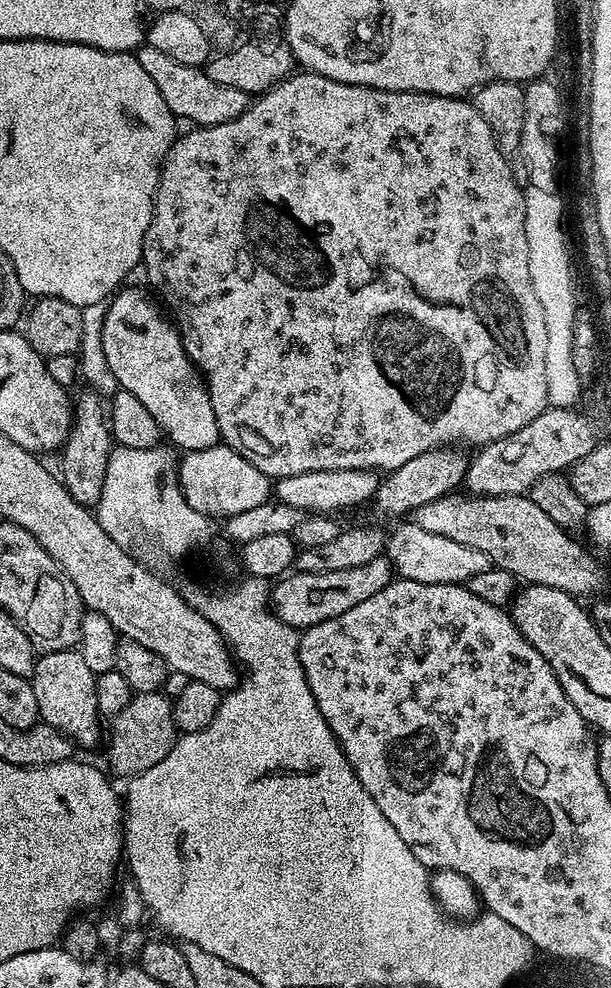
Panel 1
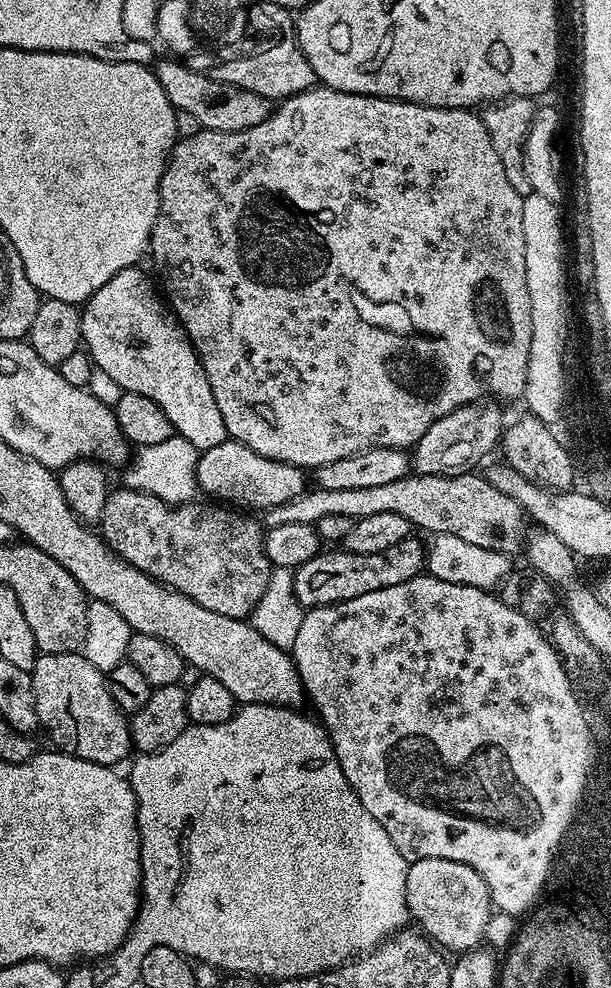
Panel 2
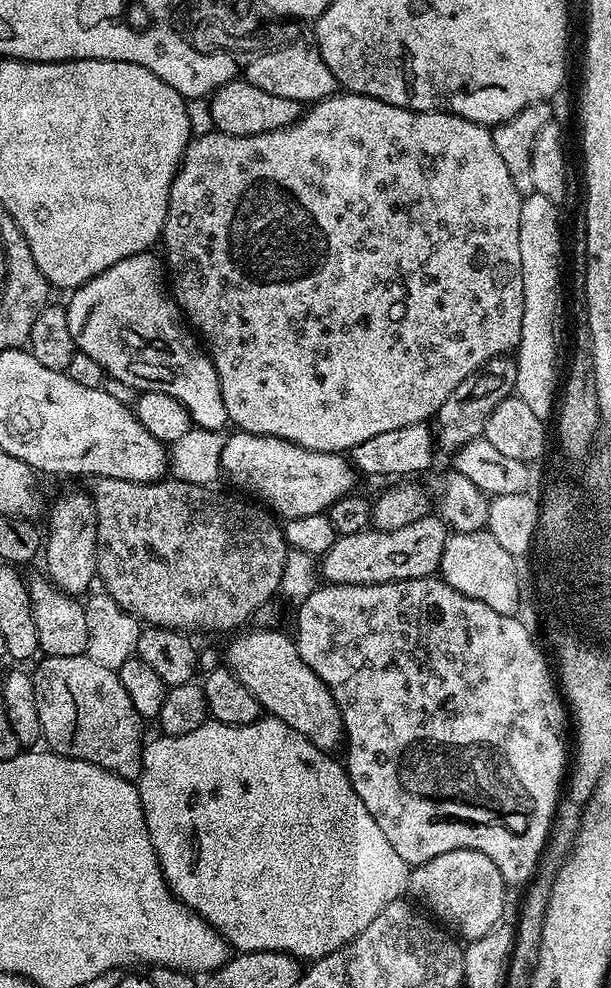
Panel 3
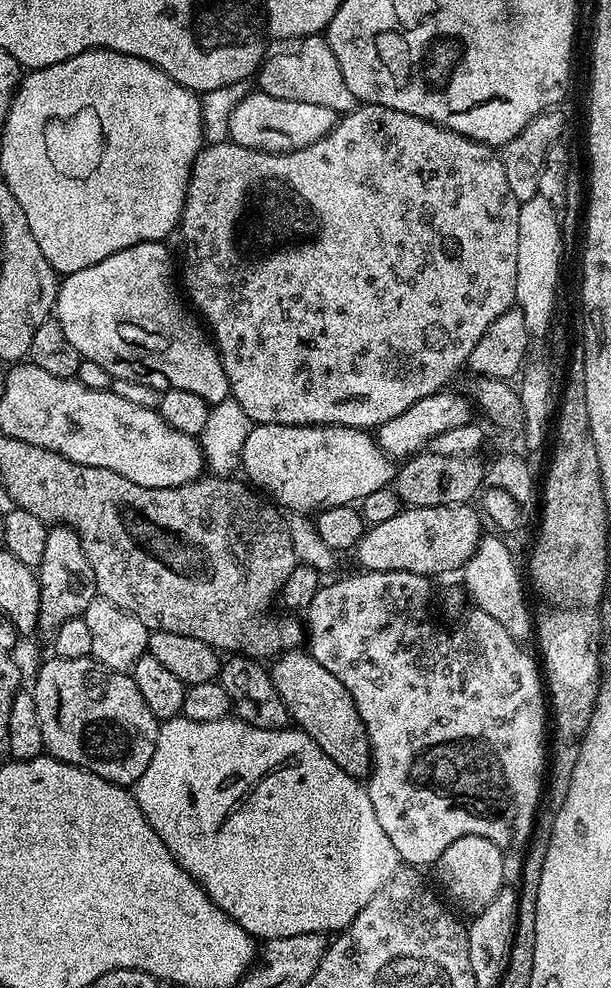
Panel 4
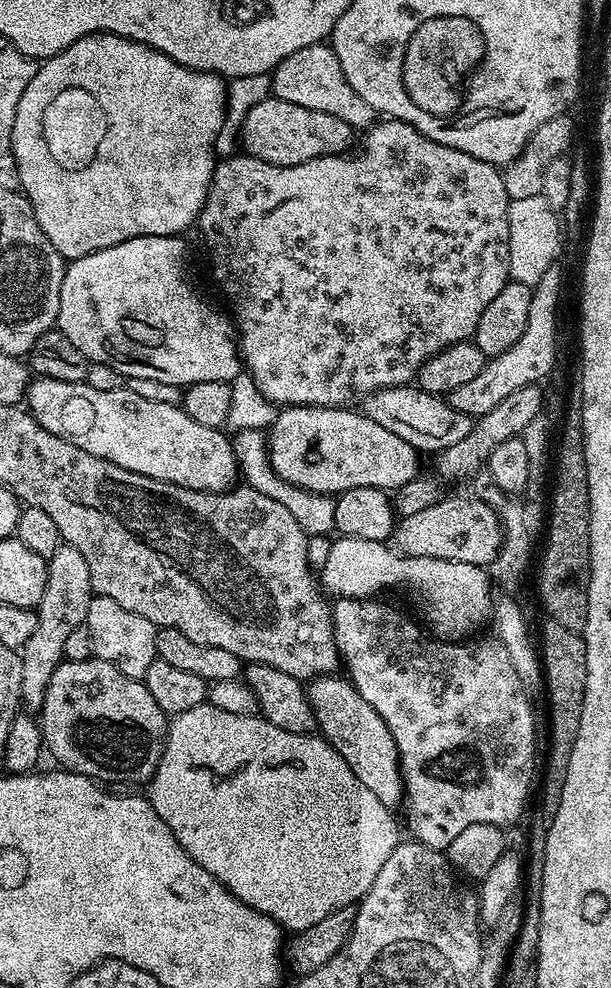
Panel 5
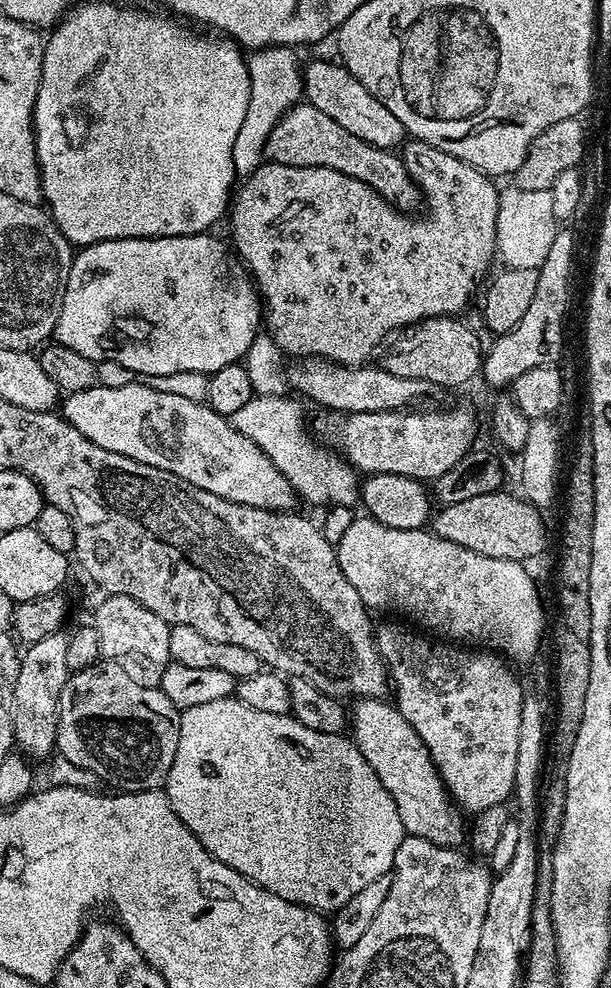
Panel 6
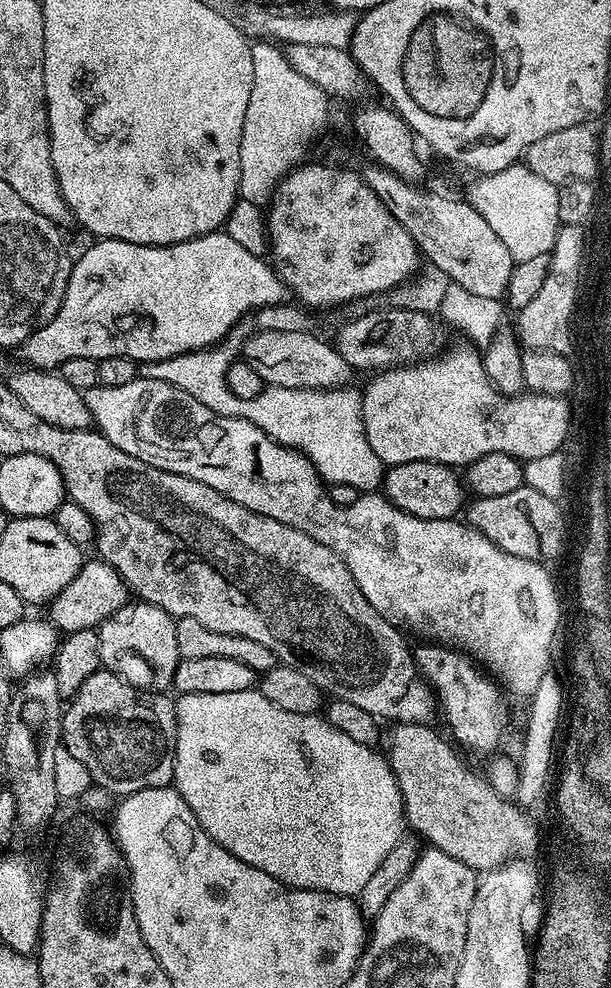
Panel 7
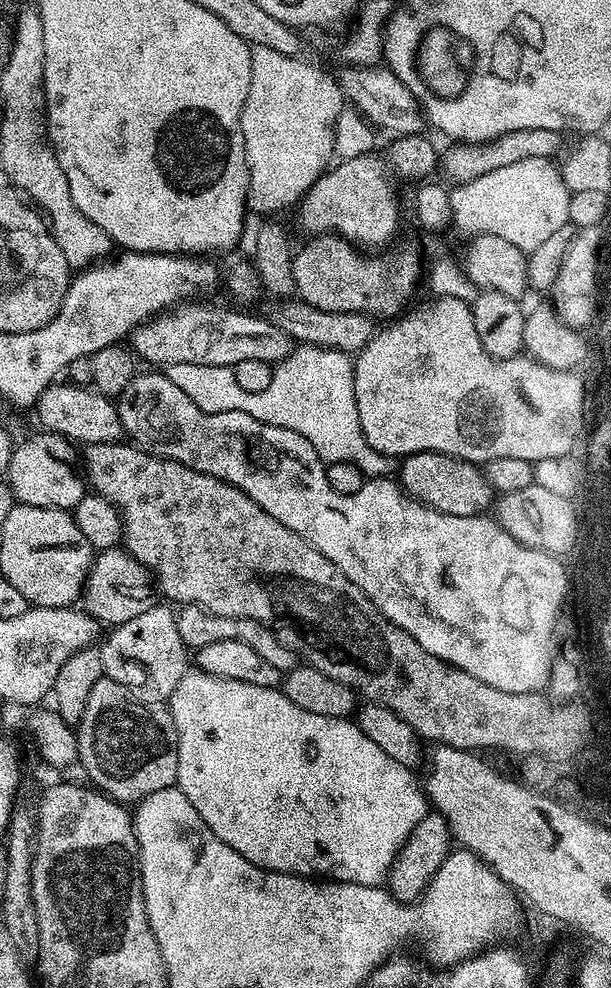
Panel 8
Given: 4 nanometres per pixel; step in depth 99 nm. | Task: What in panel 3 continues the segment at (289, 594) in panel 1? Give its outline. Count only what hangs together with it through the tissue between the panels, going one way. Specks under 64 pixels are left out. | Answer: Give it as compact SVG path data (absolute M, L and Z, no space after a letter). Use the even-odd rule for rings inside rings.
M429 514L398 530L365 530L337 536L334 546L319 557L318 572L330 584L385 584L431 576L440 567L449 535L449 529L439 515Z

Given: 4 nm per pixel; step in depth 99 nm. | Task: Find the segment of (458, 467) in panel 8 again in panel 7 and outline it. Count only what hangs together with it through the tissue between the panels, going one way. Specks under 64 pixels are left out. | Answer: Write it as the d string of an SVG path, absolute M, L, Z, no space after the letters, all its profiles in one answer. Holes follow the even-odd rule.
M429 460L391 465L385 471L382 492L394 506L423 520L451 520L461 515L466 504L461 473L455 467Z

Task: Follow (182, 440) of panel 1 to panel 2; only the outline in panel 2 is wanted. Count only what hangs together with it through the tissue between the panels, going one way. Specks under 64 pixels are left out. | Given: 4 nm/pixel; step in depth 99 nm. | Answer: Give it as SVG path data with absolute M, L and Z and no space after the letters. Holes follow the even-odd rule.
M137 266L114 274L102 290L84 301L80 314L83 347L92 357L93 365L110 374L125 392L154 398L166 418L170 418L173 429L195 448L218 446L229 439L229 435L226 422L222 422L222 410L218 410L218 402L214 402L210 378L206 378L194 346L171 307L162 299L153 277L148 277L142 269Z

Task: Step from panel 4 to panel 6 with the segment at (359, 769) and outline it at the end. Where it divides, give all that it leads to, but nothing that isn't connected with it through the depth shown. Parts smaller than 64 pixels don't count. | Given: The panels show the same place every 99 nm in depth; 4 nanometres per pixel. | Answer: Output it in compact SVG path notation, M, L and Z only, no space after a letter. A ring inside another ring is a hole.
M360 698L355 701L356 704L350 708L350 732L352 728L351 739L370 764L370 770L378 774L378 782L386 786L390 798L394 798L394 806L398 806L398 818L402 818L402 826L405 833L409 836L426 838L426 842L434 842L443 848L456 848L460 843L466 840L466 824L464 828L465 817L455 800L448 794L448 788L444 785L443 778L440 777L439 770L434 766L422 738L406 718L396 709L395 703L387 702L382 698Z

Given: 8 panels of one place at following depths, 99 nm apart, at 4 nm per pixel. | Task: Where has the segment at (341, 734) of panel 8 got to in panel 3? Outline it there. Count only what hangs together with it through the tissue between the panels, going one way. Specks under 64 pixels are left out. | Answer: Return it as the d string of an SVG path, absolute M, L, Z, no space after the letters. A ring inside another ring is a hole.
M270 715L249 724L218 724L206 722L190 734L177 736L157 735L157 740L149 739L144 745L142 770L138 787L140 801L144 811L146 830L154 846L154 854L160 863L160 869L168 888L192 912L197 912L206 923L236 952L285 952L295 956L301 962L315 962L326 954L348 944L387 904L401 899L409 887L408 865L386 842L386 834L378 830L378 822L370 818L370 810L362 806L362 798L354 790L345 765L340 764L329 753L314 746L298 730L286 726L286 722L276 720Z

